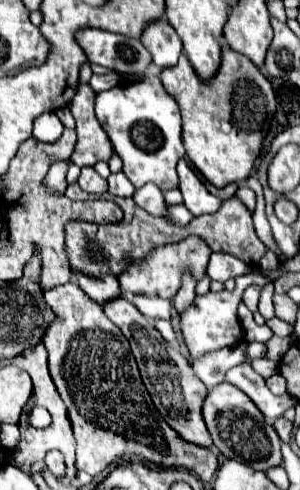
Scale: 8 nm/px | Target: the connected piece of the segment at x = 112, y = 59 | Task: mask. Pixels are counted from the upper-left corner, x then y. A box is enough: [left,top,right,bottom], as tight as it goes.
[76,28,152,74]

